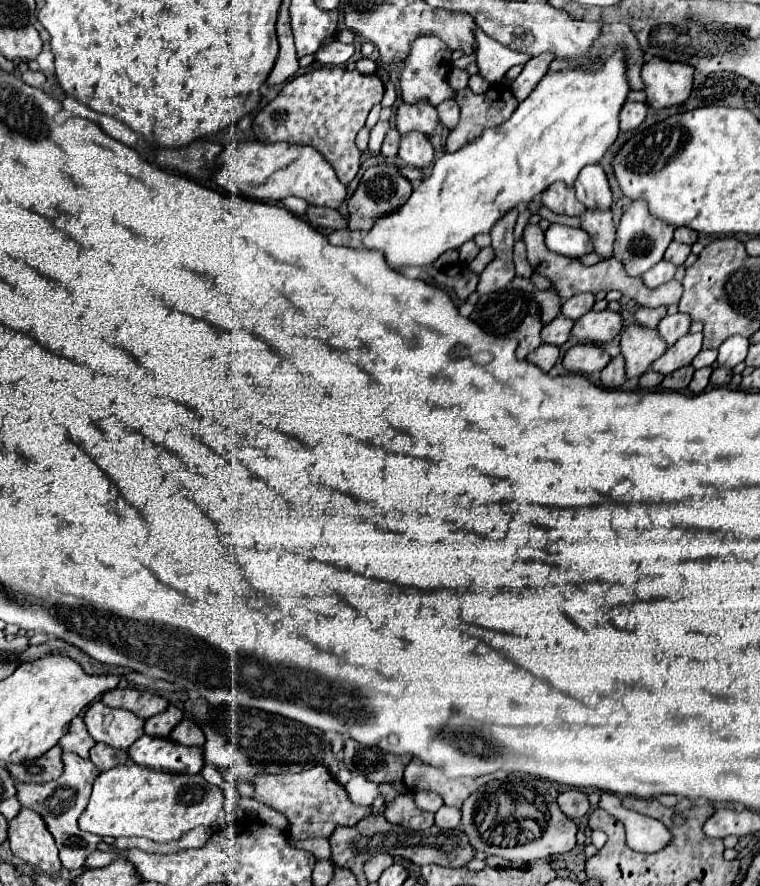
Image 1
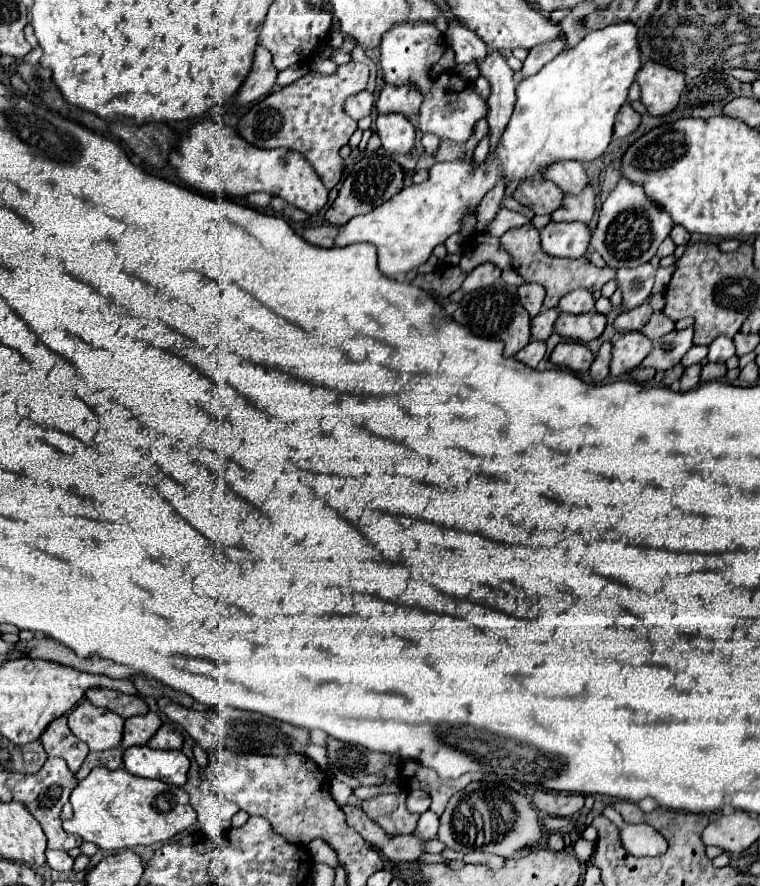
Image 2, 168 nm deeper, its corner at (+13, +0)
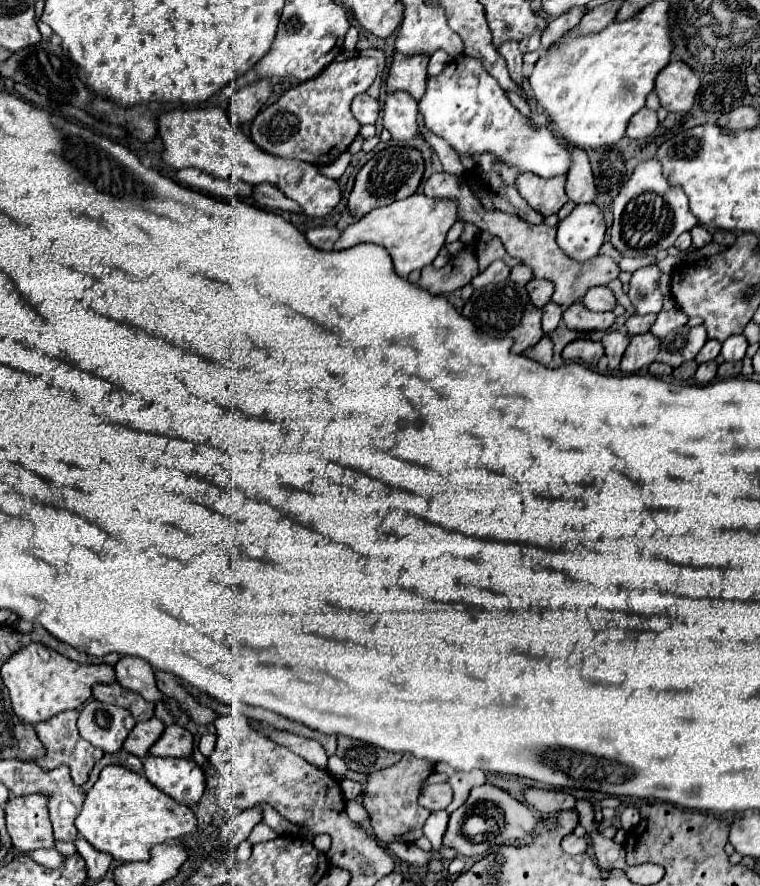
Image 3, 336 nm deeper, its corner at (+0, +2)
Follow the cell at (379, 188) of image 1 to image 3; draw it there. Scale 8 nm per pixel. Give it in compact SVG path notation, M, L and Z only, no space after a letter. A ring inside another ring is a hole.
M390 144L388 148L376 152L356 174L356 182L354 182L352 194L348 198L348 208L350 208L352 216L362 218L368 212L372 212L374 208L382 208L394 200L412 196L420 186L422 174L424 174L424 158L416 148L412 148L408 144L402 144L402 148L400 148L400 144L396 144L396 146Z

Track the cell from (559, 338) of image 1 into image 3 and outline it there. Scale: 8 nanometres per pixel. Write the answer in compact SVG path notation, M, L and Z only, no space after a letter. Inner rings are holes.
M548 302L544 308L542 308L542 330L548 334L548 332L552 332L556 326L558 326L558 322L562 320L562 308L558 306L558 304L554 304L554 302Z

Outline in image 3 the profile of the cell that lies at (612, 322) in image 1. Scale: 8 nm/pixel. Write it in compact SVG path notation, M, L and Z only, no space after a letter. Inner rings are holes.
M576 302L572 306L568 306L562 314L564 324L570 330L578 330L578 332L590 332L590 330L608 330L616 316L614 312L590 312L582 302Z

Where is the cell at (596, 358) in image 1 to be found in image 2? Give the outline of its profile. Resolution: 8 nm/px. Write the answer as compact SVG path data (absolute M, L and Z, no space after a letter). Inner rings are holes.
M561 342L561 344L557 344L557 348L551 354L551 362L557 364L557 366L561 366L561 368L585 372L585 370L589 370L589 366L593 362L593 354L583 344Z

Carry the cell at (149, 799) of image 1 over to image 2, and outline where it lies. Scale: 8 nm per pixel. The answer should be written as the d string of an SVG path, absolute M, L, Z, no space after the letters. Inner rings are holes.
M93 768L91 774L71 792L69 802L75 814L71 820L63 820L63 828L69 834L95 842L103 850L163 842L197 824L197 812L193 810L183 786L131 776L125 768Z

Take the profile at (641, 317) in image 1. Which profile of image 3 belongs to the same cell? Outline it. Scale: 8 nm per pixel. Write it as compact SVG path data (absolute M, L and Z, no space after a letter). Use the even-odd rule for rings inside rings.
M636 314L636 316L630 316L628 322L626 322L628 334L630 334L630 336L636 336L636 334L644 334L644 332L648 332L650 326L654 324L654 320L656 320L654 314L646 314L646 316Z

